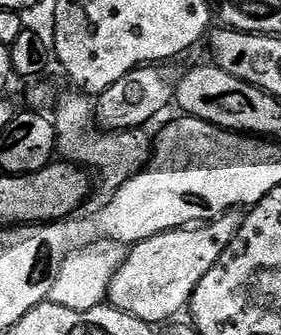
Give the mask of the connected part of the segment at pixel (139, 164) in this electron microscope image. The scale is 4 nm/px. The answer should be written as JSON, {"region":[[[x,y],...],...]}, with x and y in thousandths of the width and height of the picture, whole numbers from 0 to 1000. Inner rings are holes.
{"region":[[[281,290],[295,296],[238,296],[210,319],[210,334],[189,343],[196,373],[196,397],[203,406],[203,451],[228,478],[249,481],[270,493],[292,493],[299,501],[327,504],[342,499],[352,507],[359,531],[381,543],[384,573],[406,576],[445,540],[459,540],[505,510],[523,487],[537,478],[544,448],[541,406],[523,406],[527,397],[509,385],[477,391],[370,391],[345,376],[338,352],[338,325],[327,299],[310,290]]]}

